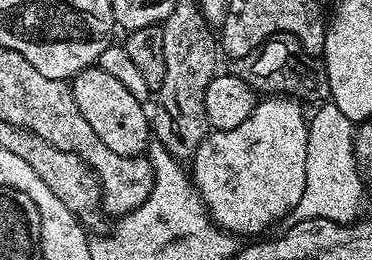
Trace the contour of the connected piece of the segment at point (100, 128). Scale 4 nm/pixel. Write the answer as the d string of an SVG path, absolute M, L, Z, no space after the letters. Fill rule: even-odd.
M100 65L85 68L71 80L75 105L79 105L79 113L95 129L95 137L120 155L140 156L141 151L149 143L149 119L145 116L142 100L131 97L131 92L123 86L111 73L107 73Z

